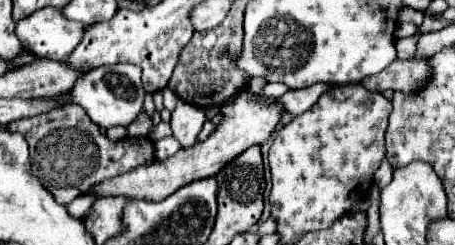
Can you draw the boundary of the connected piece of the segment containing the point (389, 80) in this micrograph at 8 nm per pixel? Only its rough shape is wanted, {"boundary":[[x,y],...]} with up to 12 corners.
{"boundary":[[395,59],[367,77],[371,91],[415,93],[427,81],[427,59]]}

